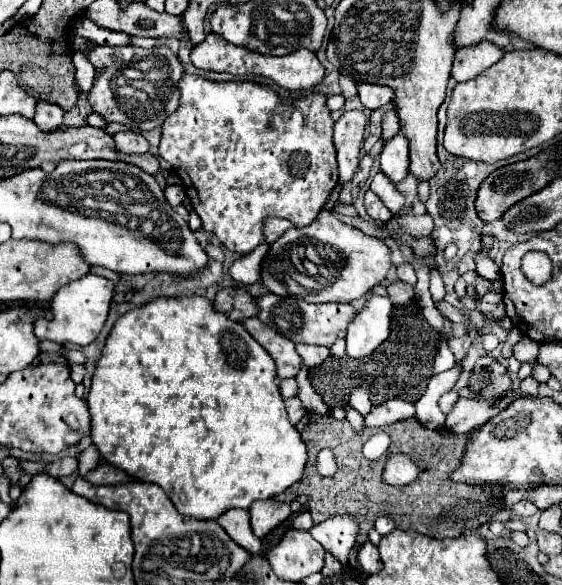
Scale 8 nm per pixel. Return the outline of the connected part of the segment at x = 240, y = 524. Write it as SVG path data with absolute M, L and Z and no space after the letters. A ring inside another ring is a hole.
M230 508L226 510L220 518L218 524L230 534L230 538L234 538L234 542L238 542L242 548L252 550L252 554L258 554L262 548L260 538L254 536L254 532L250 530L250 516L248 510L242 508Z

